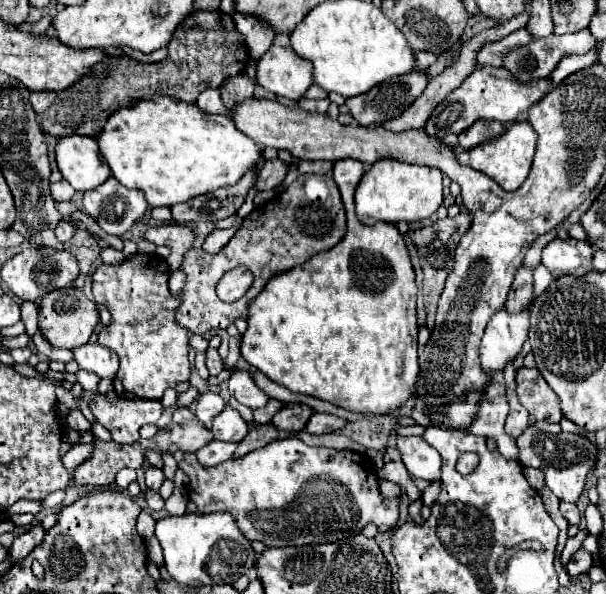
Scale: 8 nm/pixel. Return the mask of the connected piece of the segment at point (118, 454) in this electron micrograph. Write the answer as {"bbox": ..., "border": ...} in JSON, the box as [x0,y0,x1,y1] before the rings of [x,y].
{"bbox":[74,440,148,486],"border":[[[96,440],[94,454],[74,470],[74,482],[92,486],[112,484],[118,470],[142,466],[146,448],[148,440],[138,440],[132,444]]]}

